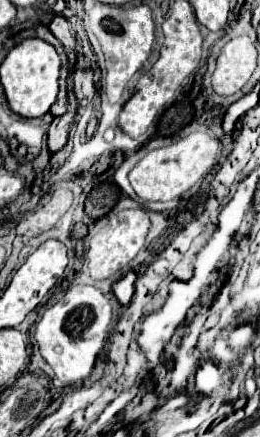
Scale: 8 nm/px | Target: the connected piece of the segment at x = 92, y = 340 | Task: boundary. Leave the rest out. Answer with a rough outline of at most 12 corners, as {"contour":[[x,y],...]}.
{"contour":[[75,283],[35,323],[63,385],[89,377],[113,311]]}

